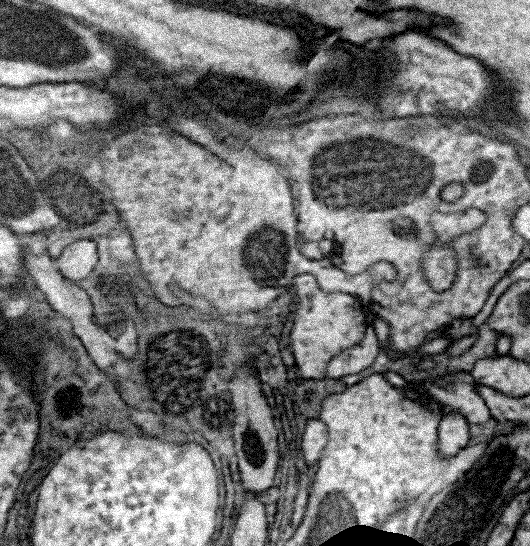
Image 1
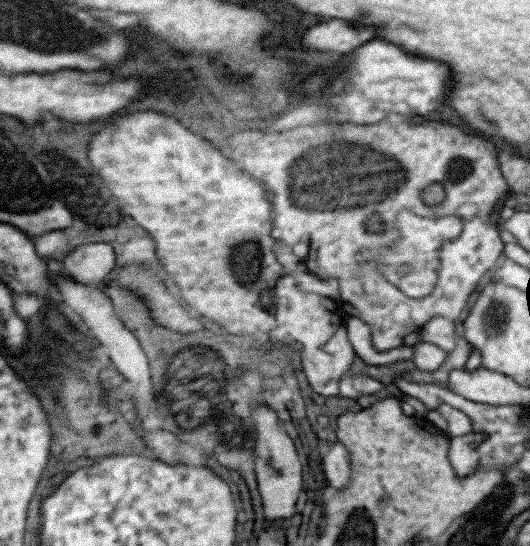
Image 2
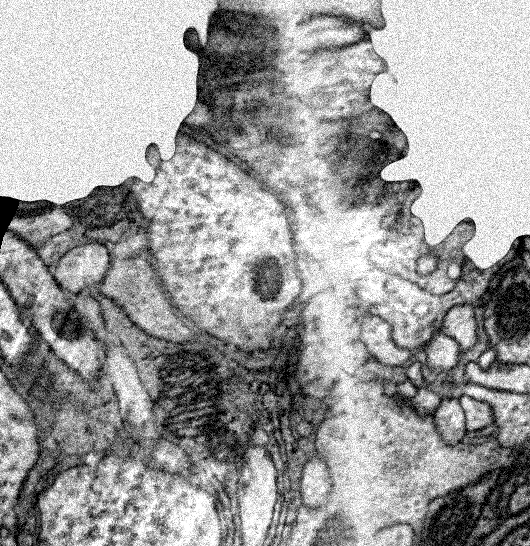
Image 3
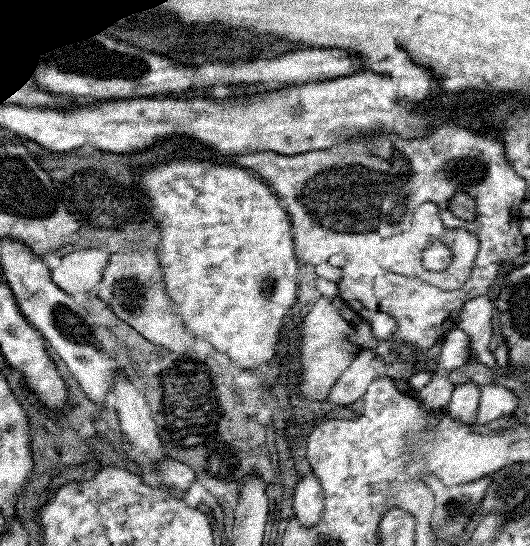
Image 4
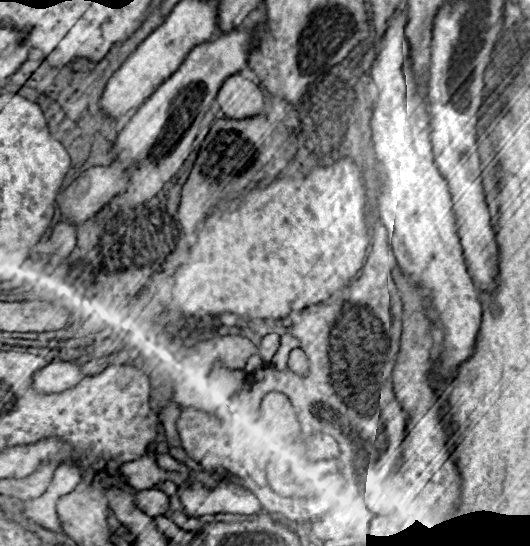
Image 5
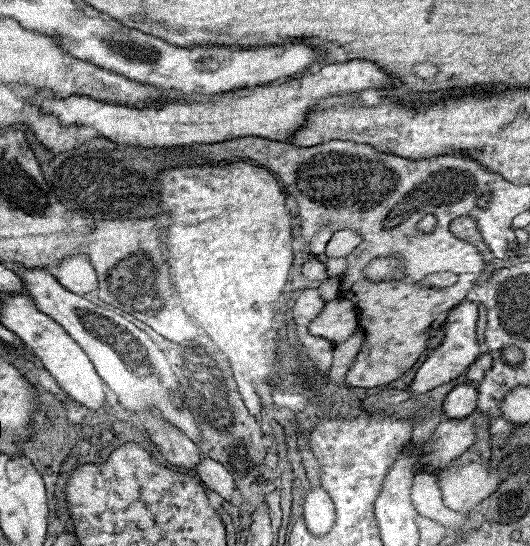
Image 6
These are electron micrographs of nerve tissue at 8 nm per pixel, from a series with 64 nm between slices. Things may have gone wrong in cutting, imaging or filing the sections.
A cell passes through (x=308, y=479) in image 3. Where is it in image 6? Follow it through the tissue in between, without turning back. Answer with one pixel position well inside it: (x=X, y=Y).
(x=319, y=513)

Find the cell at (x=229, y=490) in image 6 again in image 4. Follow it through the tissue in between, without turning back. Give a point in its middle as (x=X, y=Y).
(x=183, y=478)

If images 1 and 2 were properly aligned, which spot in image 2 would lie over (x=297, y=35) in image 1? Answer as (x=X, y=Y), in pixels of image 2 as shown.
(x=298, y=20)

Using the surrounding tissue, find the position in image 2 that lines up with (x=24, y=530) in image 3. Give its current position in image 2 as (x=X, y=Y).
(x=32, y=536)

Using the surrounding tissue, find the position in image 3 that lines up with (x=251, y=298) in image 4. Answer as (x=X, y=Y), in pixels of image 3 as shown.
(x=253, y=291)

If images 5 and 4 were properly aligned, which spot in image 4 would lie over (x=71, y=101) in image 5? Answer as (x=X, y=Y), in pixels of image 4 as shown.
(x=60, y=455)

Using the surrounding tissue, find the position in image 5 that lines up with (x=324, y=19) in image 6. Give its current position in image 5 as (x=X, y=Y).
(x=515, y=274)

